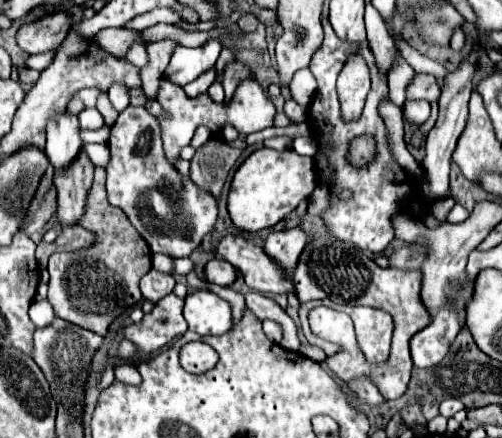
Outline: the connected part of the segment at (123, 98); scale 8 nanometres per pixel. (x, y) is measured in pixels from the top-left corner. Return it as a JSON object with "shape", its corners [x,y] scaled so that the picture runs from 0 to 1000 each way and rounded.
{"shape":[[[241,189],[221,194],[221,203],[213,208],[213,217],[217,217],[217,226],[221,226],[221,235],[225,235],[225,244],[233,253],[245,253],[257,240],[257,212],[253,208],[257,203],[249,194],[241,194]]]}

